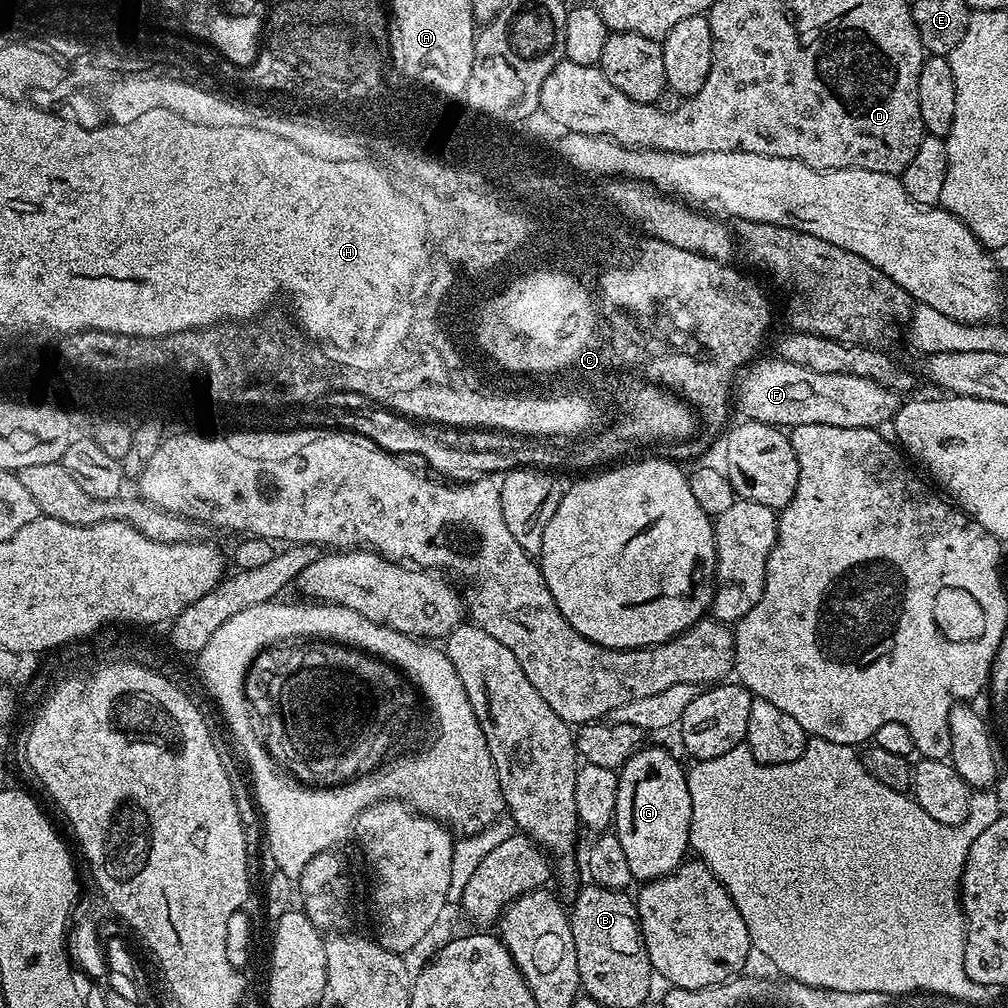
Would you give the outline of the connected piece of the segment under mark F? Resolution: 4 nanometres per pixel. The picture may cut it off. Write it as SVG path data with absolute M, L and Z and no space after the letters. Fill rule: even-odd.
M756 358L740 369L734 383L734 408L743 419L757 420L763 424L797 428L800 424L825 424L826 426L846 426L847 428L879 429L895 417L900 409L901 397L884 388L868 377L856 377L852 373L816 373L814 370L791 364L782 359Z

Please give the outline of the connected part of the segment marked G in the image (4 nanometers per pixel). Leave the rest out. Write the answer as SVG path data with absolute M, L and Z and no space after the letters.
M640 747L618 769L618 802L614 831L618 842L622 842L622 851L630 861L630 874L636 882L647 882L672 875L681 864L685 863L690 852L688 835L692 821L692 807L685 765L680 765L664 748L648 747Z

